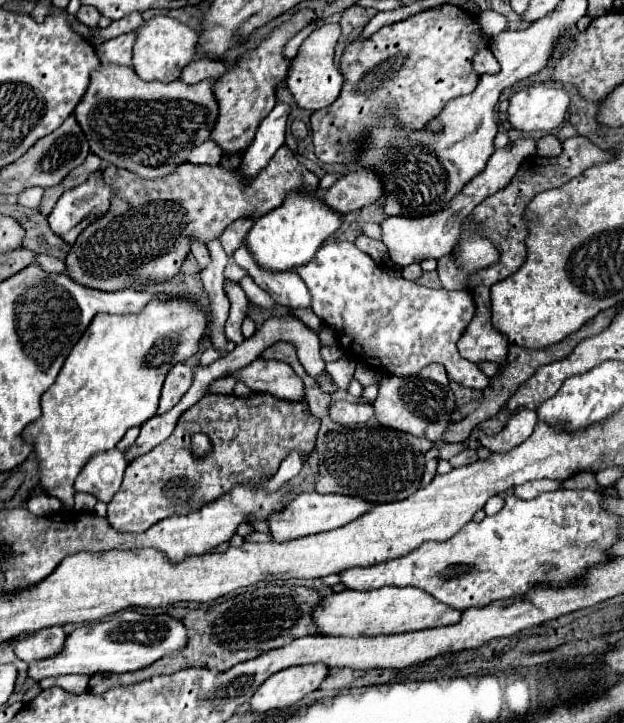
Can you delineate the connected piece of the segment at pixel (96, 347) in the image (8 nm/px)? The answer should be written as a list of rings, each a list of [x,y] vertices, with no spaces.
[[[177,298],[173,302],[153,300],[139,314],[97,314],[97,318],[93,318],[89,330],[85,330],[83,338],[65,360],[57,380],[41,396],[41,418],[23,430],[23,440],[31,444],[33,452],[37,454],[39,486],[45,494],[55,496],[63,504],[73,508],[73,482],[83,466],[95,454],[115,448],[129,428],[145,424],[157,414],[161,388],[169,368],[177,362],[185,362],[197,352],[199,340],[207,324],[199,304],[181,300],[185,298]]]

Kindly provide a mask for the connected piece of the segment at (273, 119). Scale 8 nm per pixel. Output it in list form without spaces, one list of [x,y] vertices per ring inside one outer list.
[[[279,102],[269,112],[269,116],[259,124],[255,138],[243,156],[241,174],[245,174],[245,180],[253,178],[259,170],[263,170],[265,164],[275,154],[275,150],[283,146],[289,114],[291,114],[291,106],[285,102]]]

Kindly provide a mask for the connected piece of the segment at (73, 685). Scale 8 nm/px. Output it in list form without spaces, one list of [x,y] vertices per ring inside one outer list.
[[[67,674],[67,676],[44,678],[39,685],[42,689],[61,686],[63,690],[67,690],[71,694],[83,694],[83,692],[87,692],[87,682],[89,682],[89,676],[85,676],[85,674]]]

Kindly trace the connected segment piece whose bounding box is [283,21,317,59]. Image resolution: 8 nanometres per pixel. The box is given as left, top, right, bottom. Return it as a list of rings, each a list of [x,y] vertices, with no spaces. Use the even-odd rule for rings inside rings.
[[[314,21],[310,25],[306,26],[299,34],[297,34],[295,37],[293,37],[283,48],[283,54],[286,58],[294,58],[297,55],[298,49],[309,36],[309,34],[315,30],[317,21]]]

